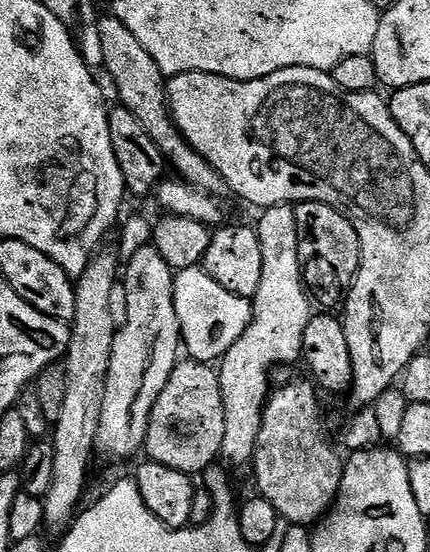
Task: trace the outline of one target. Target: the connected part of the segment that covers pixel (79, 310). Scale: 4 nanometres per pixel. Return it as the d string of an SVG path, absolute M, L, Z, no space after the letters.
M102 250L95 255L90 262L86 273L76 282L76 314L72 321L70 333L70 349L66 351L64 363L68 374L68 398L64 398L64 407L60 409L60 418L52 428L52 443L56 450L55 473L52 474L52 486L44 497L45 527L69 529L79 515L78 503L86 492L86 479L90 476L90 459L96 453L98 442L98 427L100 426L100 410L104 406L104 386L108 382L108 366L112 358L112 346L114 345L114 333L116 325L112 322L112 310L110 300L112 298L112 286L120 282L120 260L112 253Z

